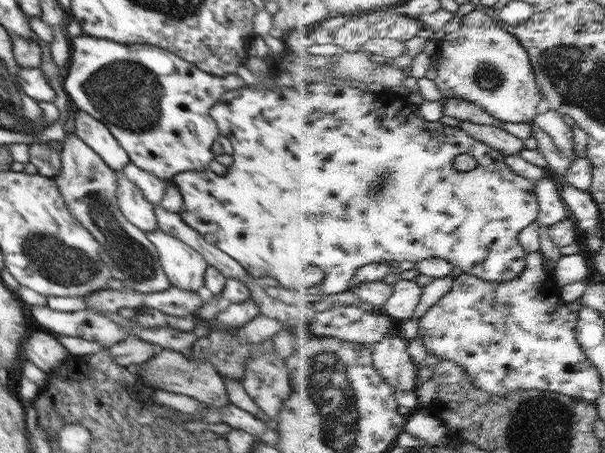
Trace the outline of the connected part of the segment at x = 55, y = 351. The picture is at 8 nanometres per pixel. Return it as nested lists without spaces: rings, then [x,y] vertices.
[[[29,331],[22,347],[24,347],[24,357],[30,359],[47,374],[52,373],[53,369],[70,355],[59,338],[46,331],[34,331],[34,333]]]

